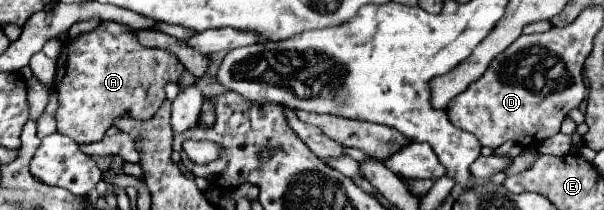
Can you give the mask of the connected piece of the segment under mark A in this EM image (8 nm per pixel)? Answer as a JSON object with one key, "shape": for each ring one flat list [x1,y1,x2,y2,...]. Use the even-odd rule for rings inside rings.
{"shape":[[101,21,97,29,63,43,53,81,59,101,55,111,57,133,85,145,103,139,115,119,123,115,147,121,165,101,165,83,179,81,183,71,185,67,169,51,143,47,131,27,115,21]]}

